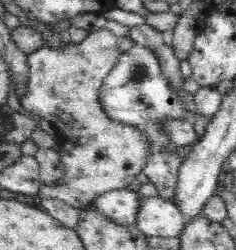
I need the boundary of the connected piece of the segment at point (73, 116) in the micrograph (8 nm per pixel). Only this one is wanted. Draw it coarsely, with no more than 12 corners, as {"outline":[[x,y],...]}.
{"outline":[[111,30],[27,56],[23,112],[57,130],[65,182],[37,198],[87,210],[127,190],[151,138],[103,108]]}

